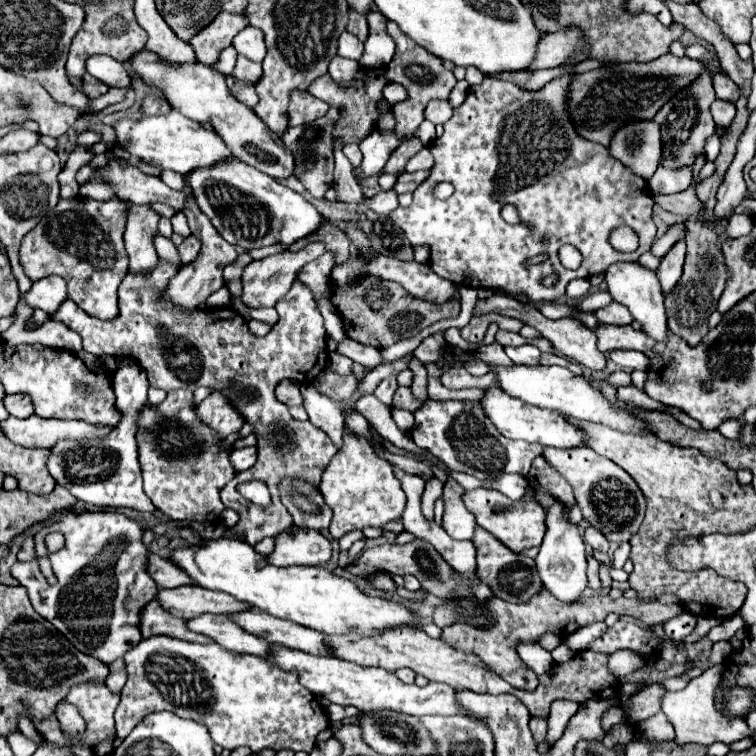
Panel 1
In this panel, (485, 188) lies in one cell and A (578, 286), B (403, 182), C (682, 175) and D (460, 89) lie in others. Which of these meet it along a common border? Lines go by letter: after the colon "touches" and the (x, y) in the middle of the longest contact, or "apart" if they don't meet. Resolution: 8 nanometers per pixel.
A: touches (574, 279)
B: touches (424, 181)
C: touches (648, 188)
D: touches (464, 99)

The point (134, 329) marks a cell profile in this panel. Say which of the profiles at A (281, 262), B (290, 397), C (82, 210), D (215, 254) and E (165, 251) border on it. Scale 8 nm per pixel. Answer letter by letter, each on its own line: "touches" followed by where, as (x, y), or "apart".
A: touches (285, 294)
B: touches (277, 386)
C: touches (98, 317)
D: touches (174, 303)
E: touches (168, 262)

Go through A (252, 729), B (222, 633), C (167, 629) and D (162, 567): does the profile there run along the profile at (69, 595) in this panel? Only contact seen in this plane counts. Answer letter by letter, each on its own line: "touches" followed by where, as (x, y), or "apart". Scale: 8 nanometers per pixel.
A: touches (133, 646)
B: apart
C: touches (140, 617)
D: touches (149, 574)

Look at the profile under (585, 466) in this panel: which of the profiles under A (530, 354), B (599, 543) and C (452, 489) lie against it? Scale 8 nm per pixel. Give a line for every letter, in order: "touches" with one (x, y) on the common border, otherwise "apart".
A: apart
B: touches (601, 533)
C: apart

